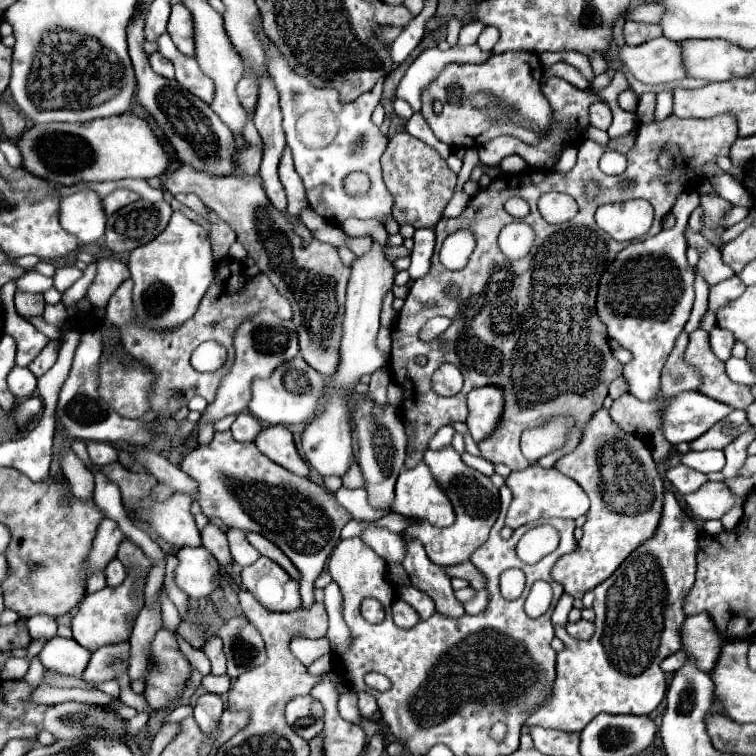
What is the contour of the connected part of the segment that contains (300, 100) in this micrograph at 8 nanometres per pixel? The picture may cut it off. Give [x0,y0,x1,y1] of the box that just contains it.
[264,39,394,225]

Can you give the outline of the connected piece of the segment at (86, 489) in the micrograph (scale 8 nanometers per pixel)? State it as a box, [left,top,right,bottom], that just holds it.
[62,453,94,501]

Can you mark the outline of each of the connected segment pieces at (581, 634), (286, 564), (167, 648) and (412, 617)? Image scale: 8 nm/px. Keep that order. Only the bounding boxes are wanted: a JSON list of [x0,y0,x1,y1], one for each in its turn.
[[566,619,594,639],[246,533,300,579],[144,629,192,709],[392,599,420,629]]

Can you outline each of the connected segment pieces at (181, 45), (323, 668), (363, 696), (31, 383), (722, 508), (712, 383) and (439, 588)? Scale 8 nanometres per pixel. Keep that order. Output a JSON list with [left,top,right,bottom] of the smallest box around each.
[[168,5,194,57],[308,653,334,675],[358,691,378,717],[8,367,38,399],[684,483,744,519],[684,329,754,409],[402,541,464,617]]

